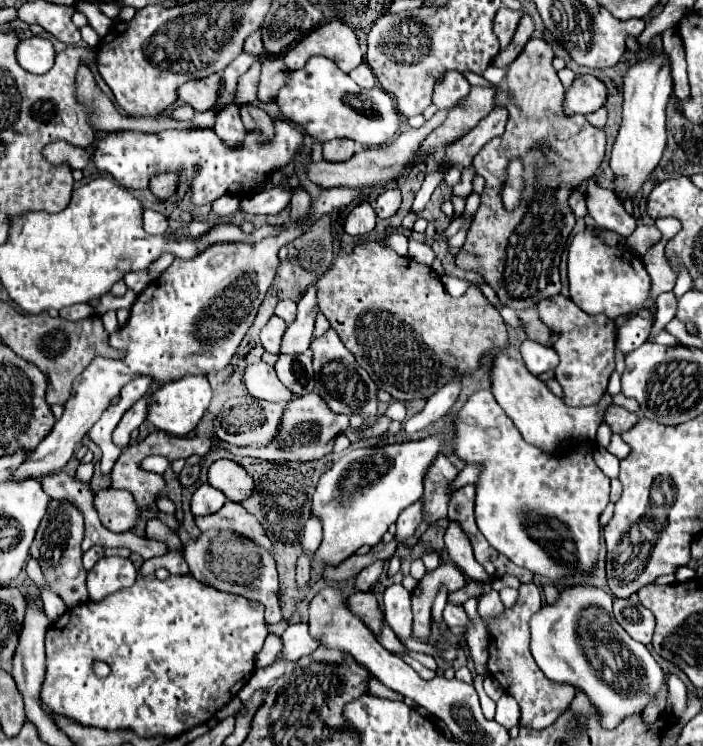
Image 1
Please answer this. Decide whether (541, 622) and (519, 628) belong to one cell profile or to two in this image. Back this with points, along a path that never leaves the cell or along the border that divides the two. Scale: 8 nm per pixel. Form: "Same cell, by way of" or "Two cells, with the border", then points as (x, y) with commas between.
Two cells, with the border (543, 602), (541, 609), (538, 612), (535, 612), (531, 620), (529, 620), (529, 628), (531, 628), (531, 654), (535, 659), (536, 665)

